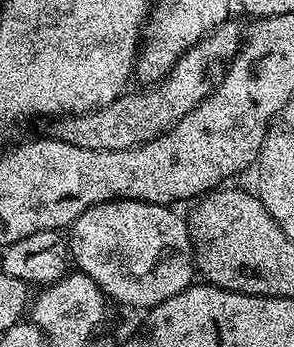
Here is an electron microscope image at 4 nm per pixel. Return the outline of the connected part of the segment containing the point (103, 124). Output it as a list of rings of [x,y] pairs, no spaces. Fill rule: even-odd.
[[[235,21],[221,23],[211,35],[204,38],[192,49],[180,56],[176,65],[161,81],[143,86],[142,91],[127,90],[117,96],[111,103],[104,103],[94,111],[83,111],[81,113],[66,113],[54,123],[53,138],[60,141],[68,141],[68,145],[77,145],[80,149],[96,149],[97,151],[123,151],[133,147],[143,147],[148,141],[152,141],[174,130],[174,126],[196,105],[200,105],[220,85],[220,81],[226,76],[230,62],[238,56],[238,48],[244,42],[244,27]]]

